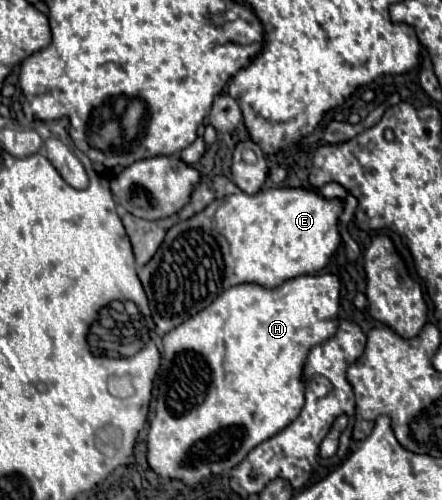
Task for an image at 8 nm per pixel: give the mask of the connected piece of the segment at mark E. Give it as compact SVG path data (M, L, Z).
M302 187L260 189L254 195L234 193L212 201L204 211L192 219L176 223L168 233L156 255L138 269L138 277L150 301L152 319L158 335L166 335L204 307L208 307L224 289L240 283L258 283L262 287L278 287L296 275L318 273L340 245L338 217L344 211L342 199L326 199L320 193Z

